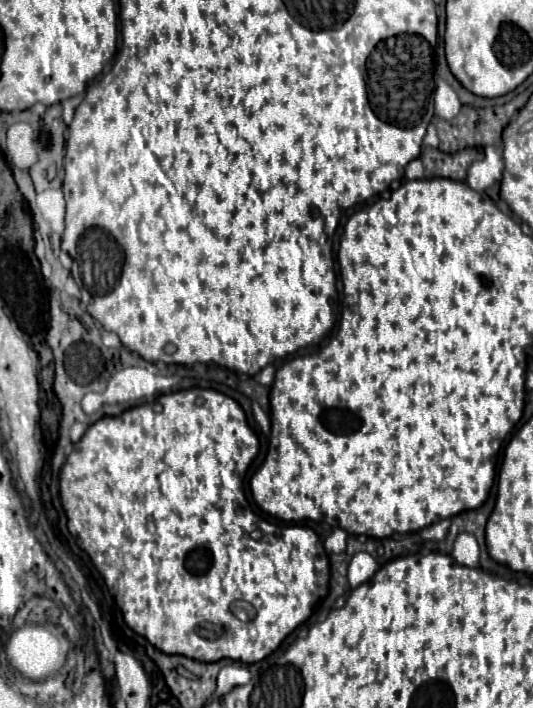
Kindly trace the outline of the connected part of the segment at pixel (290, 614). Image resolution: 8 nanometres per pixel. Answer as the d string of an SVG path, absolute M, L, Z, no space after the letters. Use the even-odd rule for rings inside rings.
M191 388L191 390L183 390L183 392L163 394L155 402L135 406L135 408L123 412L121 416L101 418L99 422L89 426L85 436L79 440L79 444L73 448L73 452L67 456L65 470L61 470L59 496L61 496L61 504L63 504L67 518L69 518L69 522L67 522L69 532L73 534L77 546L89 554L95 568L105 578L109 592L115 598L119 598L119 606L121 606L127 626L133 632L137 632L139 636L147 638L157 650L161 650L165 654L181 654L191 660L207 662L207 664L223 660L223 658L229 658L235 662L245 662L245 664L261 662L263 658L267 658L267 654L275 652L279 648L279 644L299 624L303 624L313 614L315 606L329 592L329 556L327 556L325 548L321 546L319 536L311 528L275 526L275 524L269 524L267 520L259 518L257 514L253 514L253 510L245 498L245 492L243 492L243 478L245 478L251 462L255 460L257 452L259 452L259 440L257 440L255 432L249 428L245 412L241 410L241 406L233 398L229 398L221 392L215 392L215 390ZM235 600L251 602L253 608L257 610L255 620L251 620L247 624L237 620L229 610L231 602L235 602ZM207 622L211 622L215 626L225 626L227 632L221 636L215 636L215 632L207 632Z

